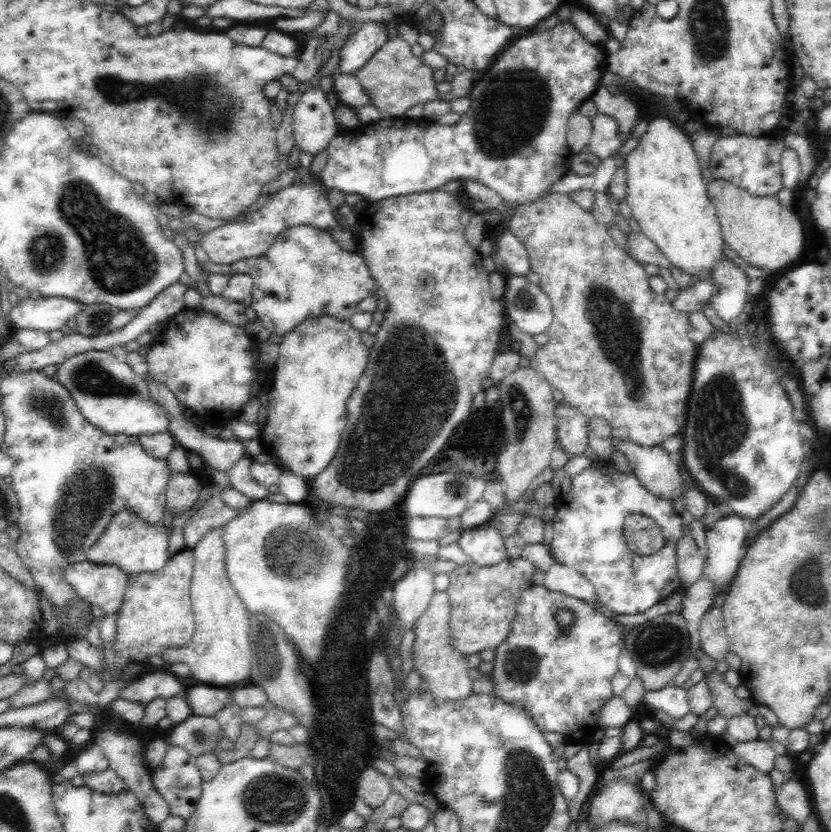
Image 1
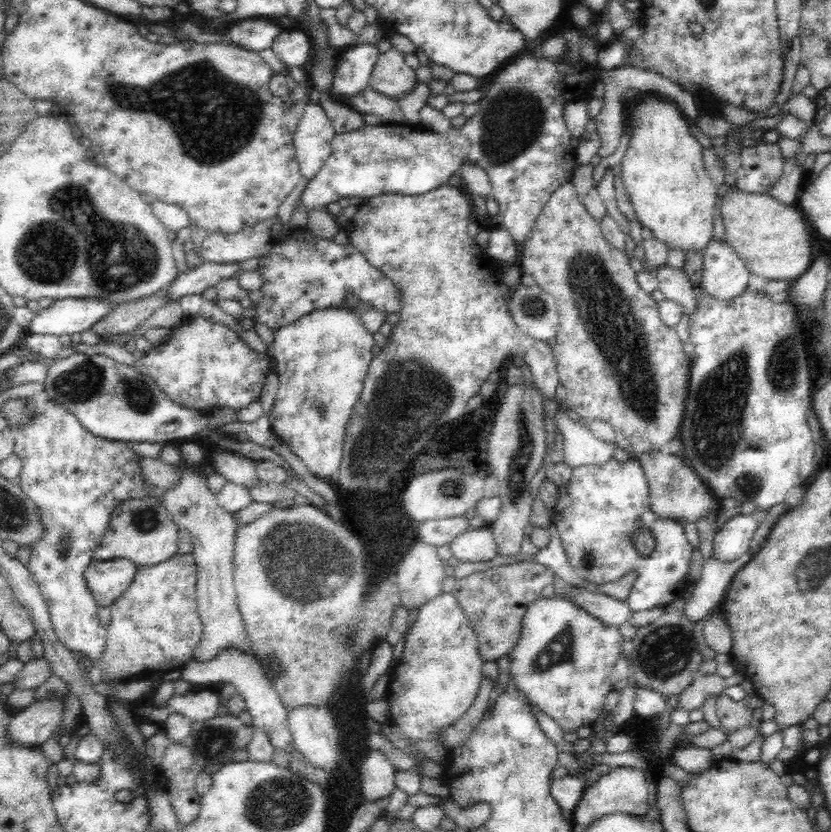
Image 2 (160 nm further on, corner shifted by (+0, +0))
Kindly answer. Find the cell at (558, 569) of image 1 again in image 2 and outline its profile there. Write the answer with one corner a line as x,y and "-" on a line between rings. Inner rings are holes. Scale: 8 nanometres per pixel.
566,584
570,589
570,600
582,607
592,616
599,618
608,626
630,625
630,618
635,622
636,613
630,608
628,601
618,600
604,593
580,589

